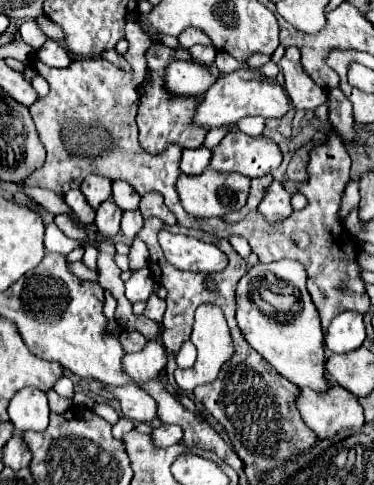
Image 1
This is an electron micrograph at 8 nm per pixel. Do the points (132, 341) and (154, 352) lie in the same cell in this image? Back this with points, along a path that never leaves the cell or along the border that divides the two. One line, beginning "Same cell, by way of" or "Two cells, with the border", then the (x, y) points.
Two cells, with the border (125, 354), (135, 354), (136, 352), (141, 352), (142, 350), (144, 350), (144, 348), (146, 348), (148, 341)

